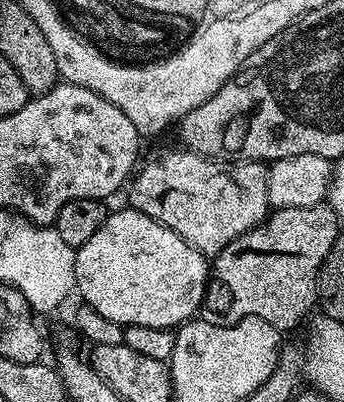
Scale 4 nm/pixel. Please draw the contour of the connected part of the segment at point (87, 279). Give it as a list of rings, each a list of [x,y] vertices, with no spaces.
[[[134,209],[112,210],[107,219],[75,252],[75,285],[86,306],[97,309],[101,317],[118,323],[120,327],[149,325],[149,329],[176,329],[200,314],[203,294],[207,291],[209,259],[193,249],[173,229],[145,217],[145,213]]]

